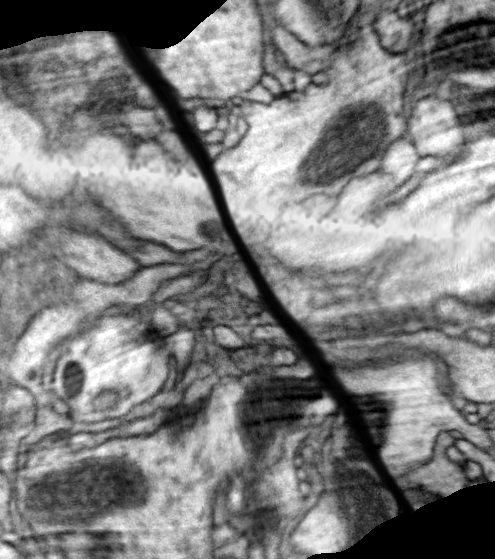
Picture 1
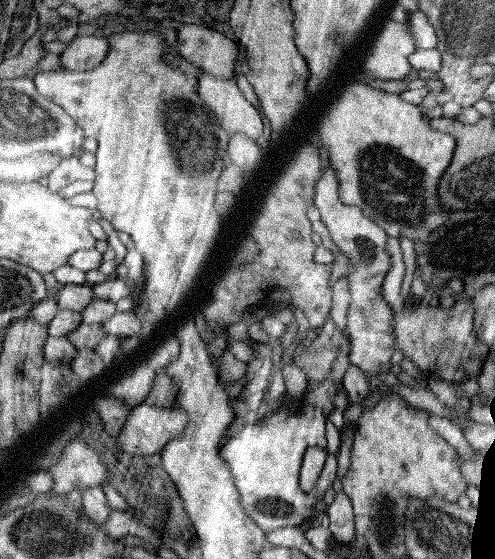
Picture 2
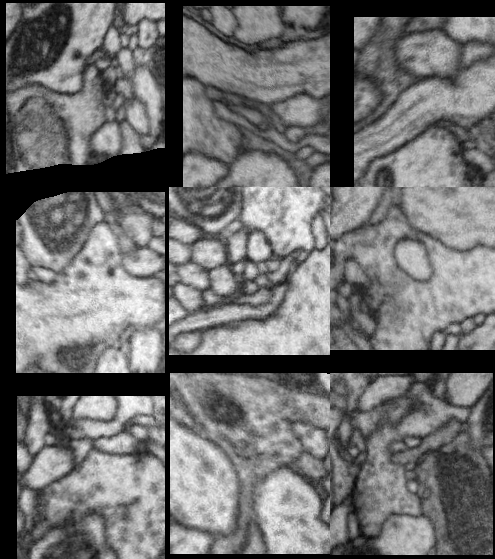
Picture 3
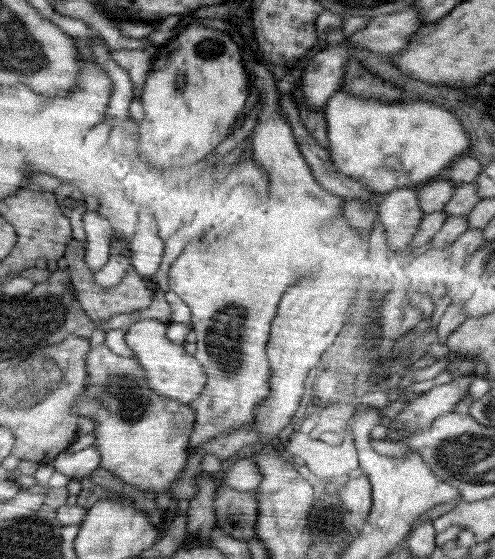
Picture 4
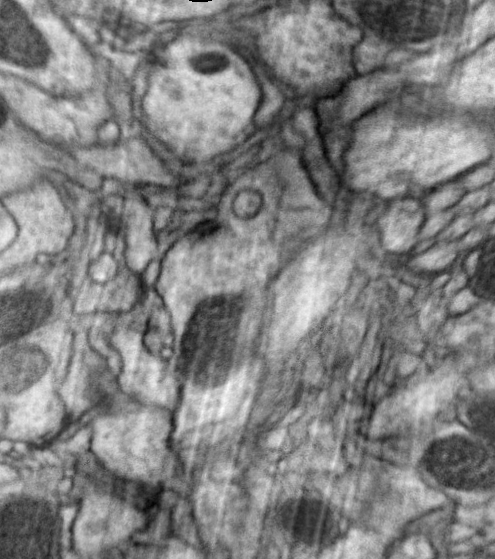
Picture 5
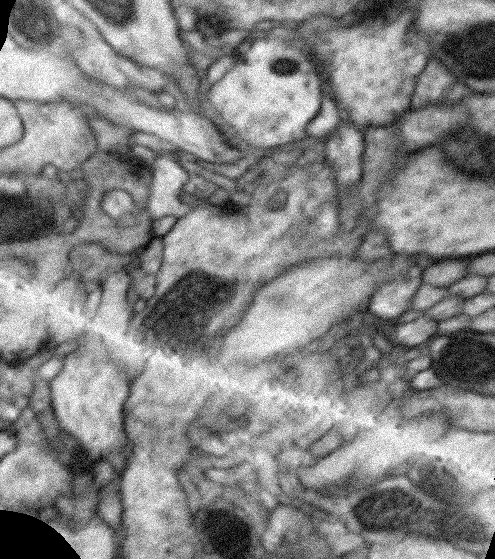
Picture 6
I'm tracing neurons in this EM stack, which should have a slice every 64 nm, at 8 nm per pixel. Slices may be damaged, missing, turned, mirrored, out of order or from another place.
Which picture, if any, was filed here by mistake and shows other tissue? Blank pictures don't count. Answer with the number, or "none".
none

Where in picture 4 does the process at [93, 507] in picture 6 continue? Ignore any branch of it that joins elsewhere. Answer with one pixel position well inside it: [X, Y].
[175, 537]

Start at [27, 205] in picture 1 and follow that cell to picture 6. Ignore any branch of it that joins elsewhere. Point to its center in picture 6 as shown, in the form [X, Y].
[492, 117]

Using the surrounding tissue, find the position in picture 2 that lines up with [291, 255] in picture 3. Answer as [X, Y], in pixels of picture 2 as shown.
[98, 231]

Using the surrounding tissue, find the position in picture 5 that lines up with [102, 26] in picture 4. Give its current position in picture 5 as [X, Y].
[98, 24]

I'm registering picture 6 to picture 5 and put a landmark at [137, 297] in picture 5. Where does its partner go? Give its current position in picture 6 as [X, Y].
[142, 242]

